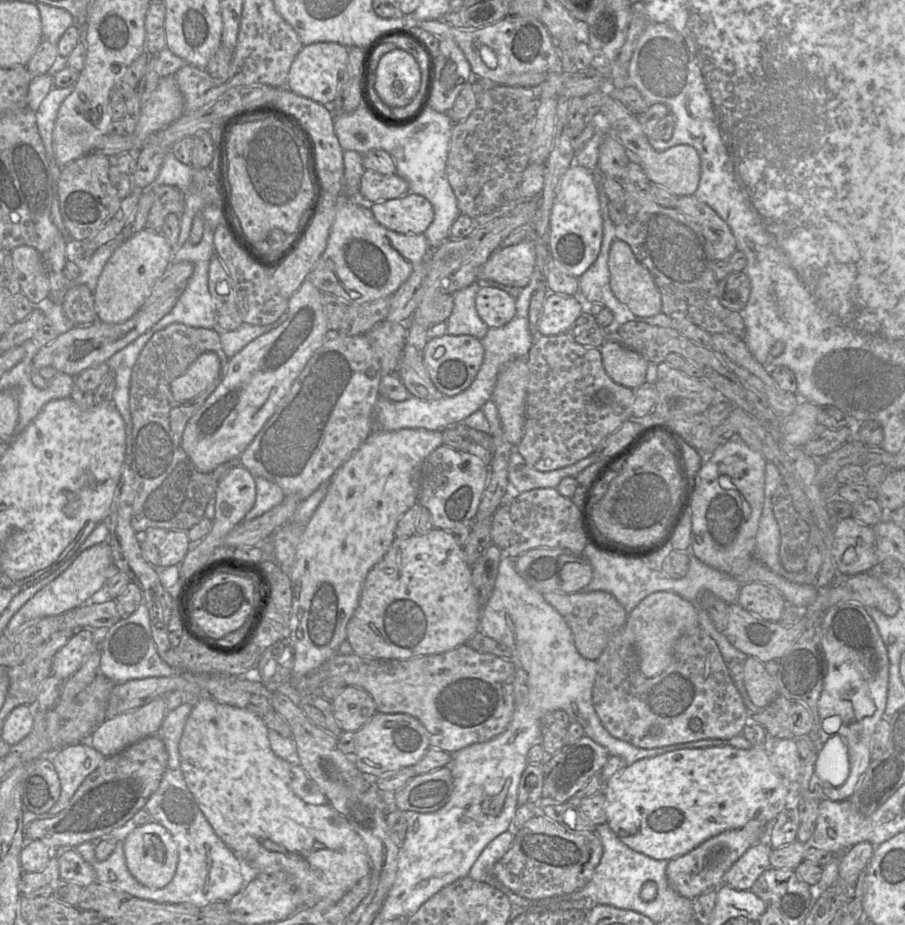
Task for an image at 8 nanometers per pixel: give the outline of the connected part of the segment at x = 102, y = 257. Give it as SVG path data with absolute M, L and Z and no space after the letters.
M122 231L112 240L108 241L104 245L102 245L100 248L98 248L91 257L86 257L85 259L79 259L76 263L80 268L80 275L75 280L70 280L73 282L73 286L79 285L79 284L85 284L88 286L88 288L94 292L94 299L95 299L95 290L97 287L98 279L102 273L102 270L112 255L112 253L125 241Z

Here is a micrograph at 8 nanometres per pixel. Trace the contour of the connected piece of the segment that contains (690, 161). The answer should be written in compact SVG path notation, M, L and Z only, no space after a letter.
M604 93L601 112L608 121L607 135L621 143L630 161L640 165L650 182L677 195L694 195L701 172L701 161L696 149L690 145L676 145L664 151L656 151L649 144L637 116L629 112L609 93Z

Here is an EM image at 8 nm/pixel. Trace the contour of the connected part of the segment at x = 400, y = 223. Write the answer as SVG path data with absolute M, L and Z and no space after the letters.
M412 192L369 205L381 225L405 235L423 234L435 217L432 203Z

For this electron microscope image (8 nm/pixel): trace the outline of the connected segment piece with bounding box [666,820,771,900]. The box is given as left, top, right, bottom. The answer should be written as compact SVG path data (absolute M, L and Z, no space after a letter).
M753 820L740 829L722 832L701 843L690 852L668 861L666 874L671 887L680 895L693 900L697 896L716 891L724 885L724 875L753 845L759 843L771 823Z

